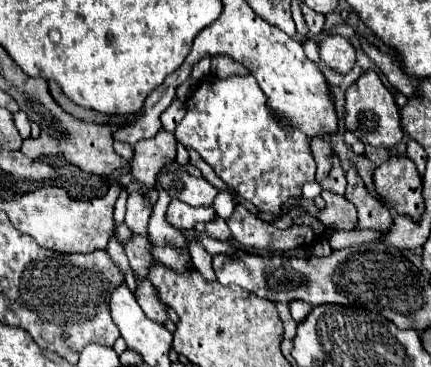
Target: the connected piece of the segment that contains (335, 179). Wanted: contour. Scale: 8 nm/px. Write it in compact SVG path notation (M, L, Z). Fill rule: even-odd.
M333 156L333 170L329 172L329 176L321 182L323 190L331 190L335 194L343 194L345 192L345 172L339 164L339 158Z

